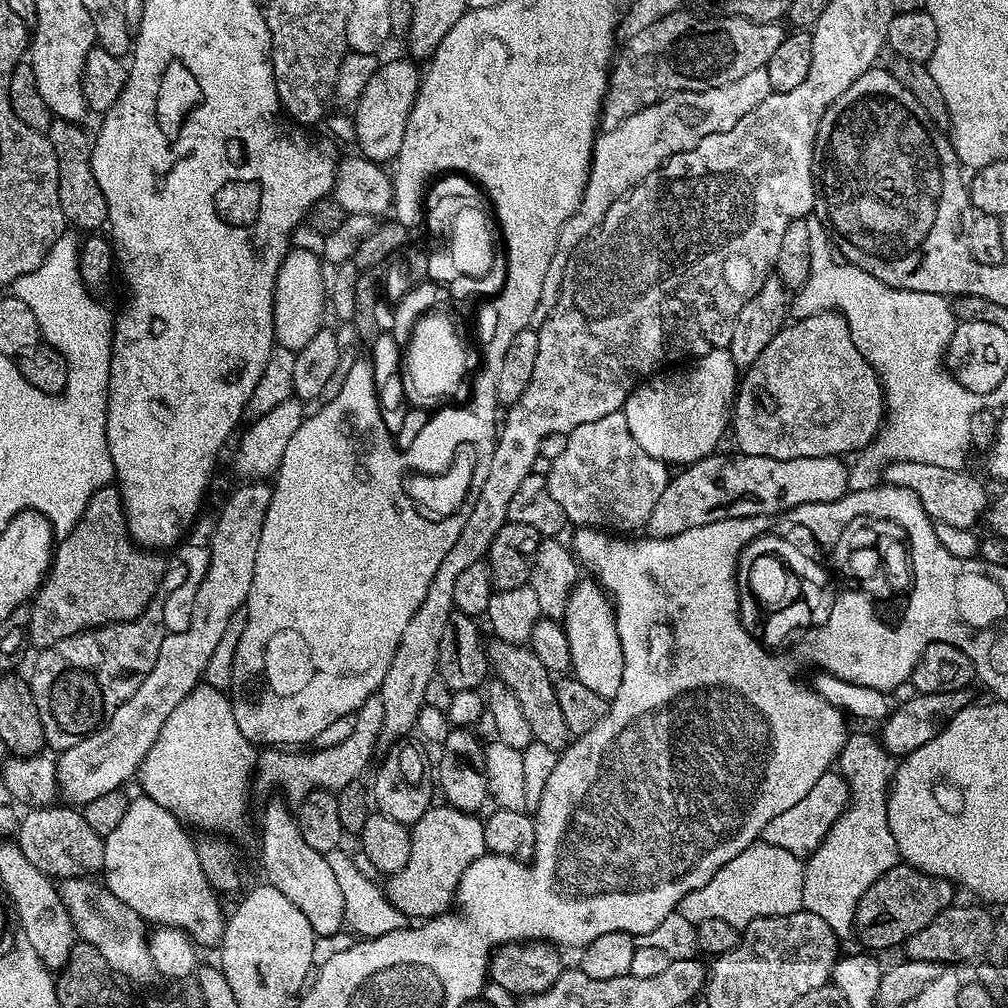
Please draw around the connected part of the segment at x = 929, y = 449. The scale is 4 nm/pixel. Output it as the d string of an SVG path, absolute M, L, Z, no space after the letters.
M812 218L808 220L808 224L810 274L807 282L791 297L791 315L801 320L819 312L839 312L848 321L848 329L854 346L858 346L858 354L862 354L862 358L870 362L870 366L880 378L880 385L884 387L884 422L871 444L860 449L855 457L856 465L851 465L848 474L848 491L857 492L877 487L881 483L884 469L894 462L926 462L926 466L942 466L946 470L963 469L967 465L964 463L967 462L968 452L970 453L972 448L970 422L974 414L997 410L996 408L1003 406L1004 400L1000 394L980 396L976 392L966 390L966 386L959 384L951 371L946 370L948 344L952 341L958 323L956 315L952 312L949 297L886 286L878 278L866 274L866 270L838 258L823 219Z

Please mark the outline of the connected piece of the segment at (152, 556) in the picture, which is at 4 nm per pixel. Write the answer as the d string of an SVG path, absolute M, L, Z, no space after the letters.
M119 487L99 488L89 498L86 510L74 530L70 530L55 545L48 575L30 601L28 638L31 647L34 646L36 650L49 648L54 646L54 642L62 642L62 638L70 638L79 632L138 618L150 606L150 602L157 599L164 572L170 567L169 561L164 561L160 556L163 555L159 551L141 548L132 539L124 517Z

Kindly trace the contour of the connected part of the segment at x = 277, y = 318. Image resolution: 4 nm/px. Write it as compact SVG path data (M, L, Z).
M292 248L286 254L274 286L274 334L279 347L298 353L310 338L314 338L314 334L325 327L324 312L326 314L329 303L329 289L323 267L321 257L315 252Z

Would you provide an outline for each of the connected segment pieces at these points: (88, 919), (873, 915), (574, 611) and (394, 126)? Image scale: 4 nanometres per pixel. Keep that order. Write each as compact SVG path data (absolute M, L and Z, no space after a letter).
M70 876L61 879L58 884L60 897L64 899L72 925L76 927L77 937L83 943L94 946L94 950L106 958L117 977L133 980L136 984L148 984L157 979L158 973L149 948L149 933L144 932L146 921L108 891L103 883L95 884L94 881L83 876Z
M898 862L890 871L880 876L878 882L874 882L870 890L866 890L866 894L862 894L856 911L855 939L860 939L865 944L861 945L868 950L899 949L910 937L918 934L918 930L930 926L930 922L938 918L938 914L953 907L952 891L952 881L944 880L940 876L931 876Z
M577 579L570 598L562 606L562 625L572 655L570 672L578 682L582 682L582 686L594 690L594 694L610 702L618 694L618 686L622 686L622 642L618 638L616 614L611 599L595 579L587 579Z
M411 58L404 60L384 60L380 69L370 78L366 90L362 90L362 98L354 106L354 119L356 122L355 147L358 146L359 155L384 166L395 161L400 153L402 137L406 134L406 122L410 118L410 110L420 92L422 72L417 61Z

